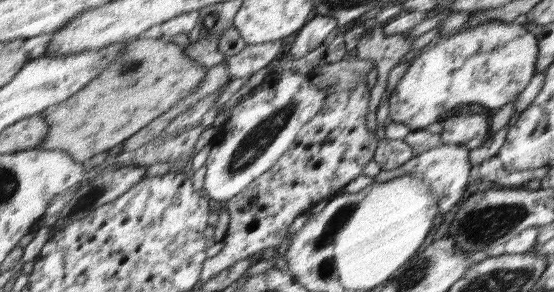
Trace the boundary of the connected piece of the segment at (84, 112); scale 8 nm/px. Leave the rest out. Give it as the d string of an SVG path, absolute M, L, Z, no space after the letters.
M141 36L130 43L130 47L121 62L105 69L97 80L93 80L77 96L44 111L45 118L51 126L51 131L38 147L50 150L65 150L77 160L77 163L82 165L88 164L92 157L105 153L105 151L115 153L122 148L125 142L139 134L145 126L149 126L149 123L152 123L159 115L162 116L175 103L191 96L207 76L207 71L207 67L186 57L184 49L179 45L171 41L165 43L164 38L147 39Z

